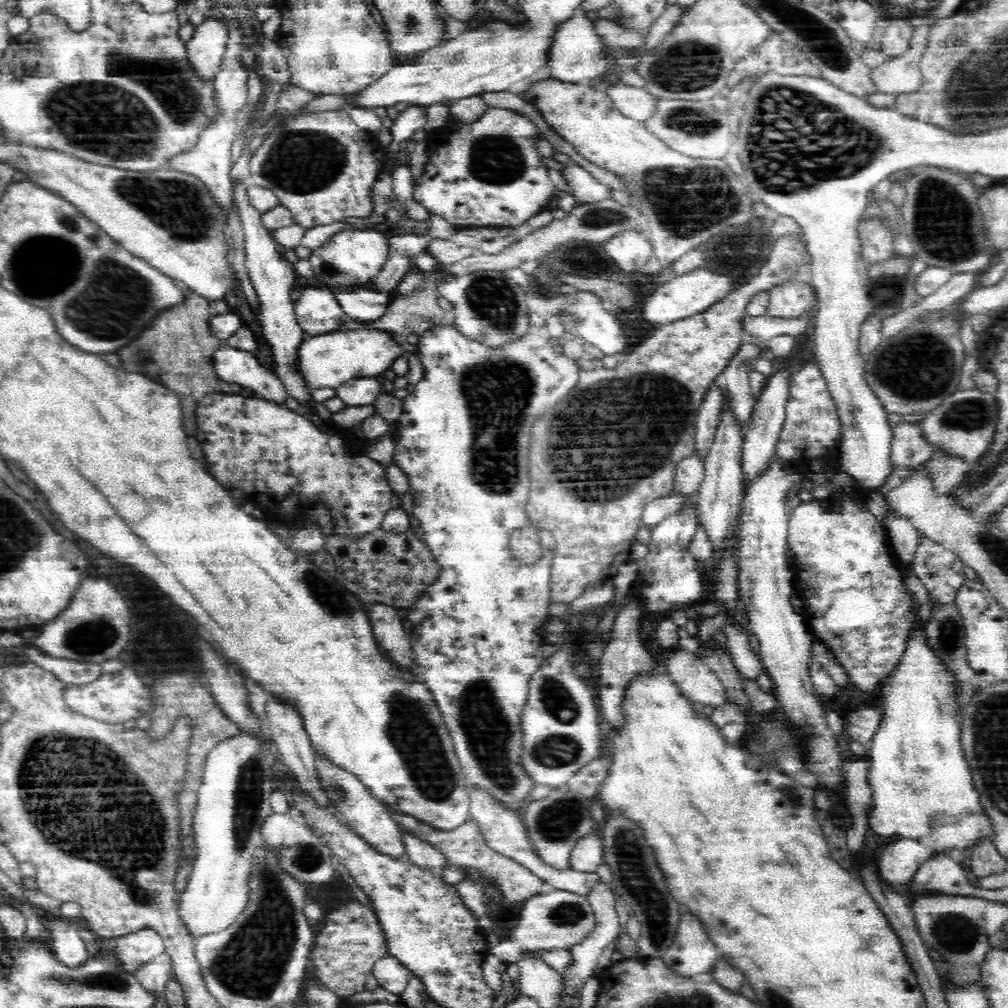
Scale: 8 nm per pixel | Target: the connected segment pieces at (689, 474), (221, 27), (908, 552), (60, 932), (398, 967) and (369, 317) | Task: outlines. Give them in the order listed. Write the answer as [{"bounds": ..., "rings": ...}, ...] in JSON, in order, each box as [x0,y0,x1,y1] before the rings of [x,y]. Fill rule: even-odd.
[{"bounds":[674,452,705,503],"rings":[[[696,452],[690,457],[684,458],[676,465],[674,476],[674,491],[682,493],[684,497],[688,497],[688,503],[695,502],[697,490],[700,488],[705,477],[705,459],[698,457]],[[694,497],[693,503],[689,498]]]},{"bounds":[185,16,228,82],"rings":[[[220,16],[206,17],[202,24],[195,27],[191,39],[185,45],[188,63],[199,78],[206,82],[215,79],[228,40],[226,22]]]},{"bounds":[881,499,921,578],"rings":[[[888,499],[885,500],[885,506],[887,509],[881,520],[886,532],[885,540],[890,548],[894,565],[897,566],[897,570],[903,572],[902,578],[906,578],[905,570],[910,568],[917,546],[921,542],[921,535],[915,526],[912,526],[910,519],[895,510]]]},{"bounds":[47,916,90,967],"rings":[[[64,916],[47,917],[50,947],[54,955],[68,967],[81,965],[90,958],[86,951],[86,943],[80,937],[78,919],[64,918]]]},{"bounds":[373,952,413,996],"rings":[[[389,952],[374,963],[373,973],[380,987],[398,996],[406,988],[413,975]]]},{"bounds":[336,290,392,324],"rings":[[[352,290],[351,293],[336,294],[336,300],[346,310],[346,314],[363,324],[382,318],[392,297],[376,290]]]}]

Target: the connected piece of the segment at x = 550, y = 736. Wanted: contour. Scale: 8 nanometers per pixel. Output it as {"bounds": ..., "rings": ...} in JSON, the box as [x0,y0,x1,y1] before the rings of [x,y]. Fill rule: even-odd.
{"bounds":[521,647,604,784],"rings":[[[561,647],[544,659],[530,680],[521,727],[524,730],[524,766],[528,766],[528,775],[532,774],[536,784],[568,783],[582,766],[596,761],[604,749],[593,686],[574,673],[570,658],[570,650]]]}

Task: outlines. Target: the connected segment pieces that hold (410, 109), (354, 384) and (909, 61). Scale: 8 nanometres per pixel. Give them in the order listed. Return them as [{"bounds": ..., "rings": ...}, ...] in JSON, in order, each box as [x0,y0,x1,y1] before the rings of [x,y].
[{"bounds":[387,106,426,155],"rings":[[[408,106],[404,111],[400,111],[391,125],[392,141],[388,146],[387,155],[398,153],[400,142],[411,138],[416,130],[426,126],[426,120],[426,107]]]},{"bounds":[335,377,384,406],"rings":[[[378,377],[352,379],[335,389],[336,397],[340,397],[340,400],[350,406],[373,404],[384,393],[382,381]]]},{"bounds":[870,24,930,95],"rings":[[[928,24],[918,26],[911,36],[911,48],[906,53],[870,69],[870,78],[876,91],[897,95],[918,92],[922,88],[924,80],[919,62],[926,48],[930,29]]]}]

